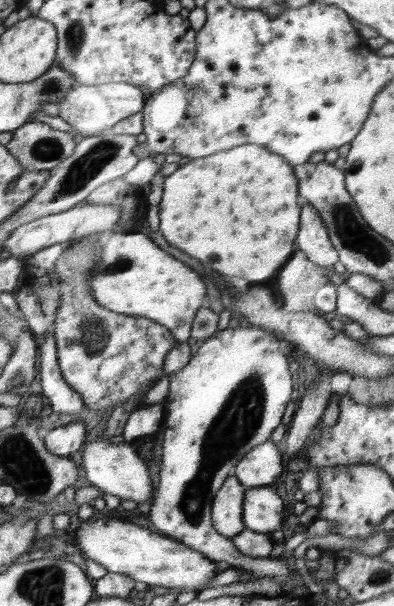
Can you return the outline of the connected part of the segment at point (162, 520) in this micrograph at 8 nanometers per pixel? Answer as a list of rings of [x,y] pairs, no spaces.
[[[256,326],[218,331],[216,335],[202,341],[202,346],[190,357],[184,369],[173,372],[169,377],[170,388],[164,400],[165,418],[160,430],[160,464],[155,470],[157,490],[149,511],[150,522],[162,534],[201,551],[223,567],[240,567],[258,576],[275,576],[294,590],[297,582],[288,569],[287,561],[280,557],[252,558],[242,554],[231,538],[217,531],[212,521],[214,497],[245,454],[270,438],[274,428],[283,420],[286,404],[290,402],[290,394],[295,389],[292,388],[288,358],[280,352],[276,336]]]

